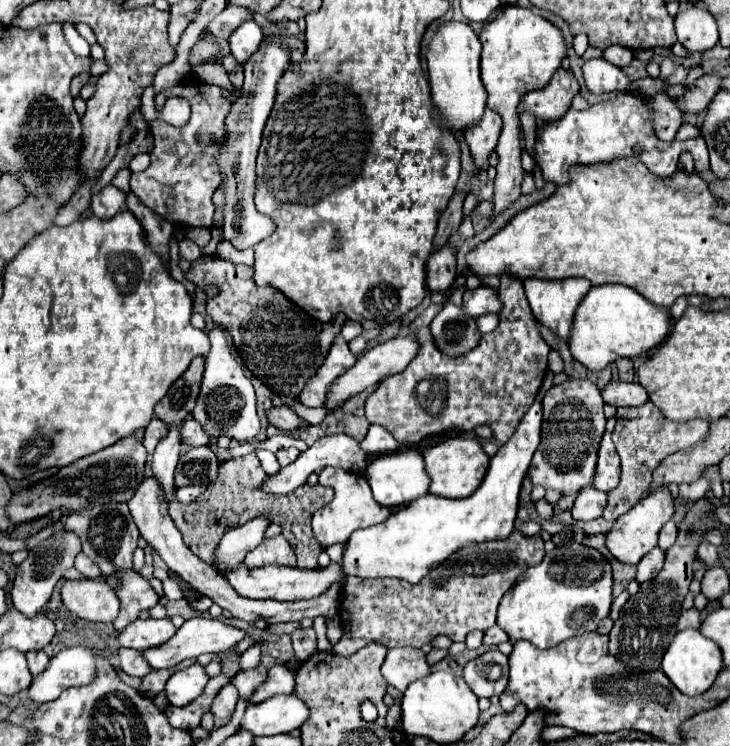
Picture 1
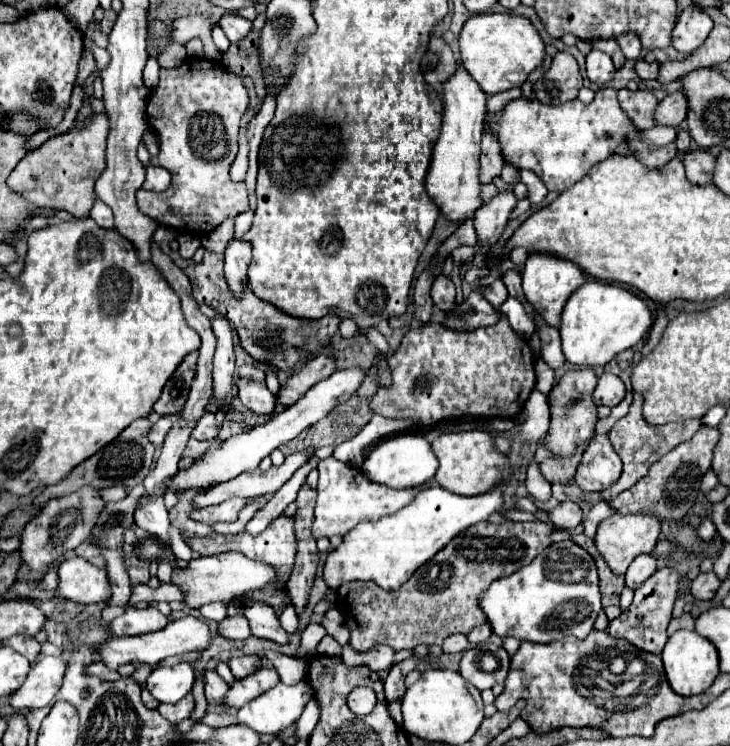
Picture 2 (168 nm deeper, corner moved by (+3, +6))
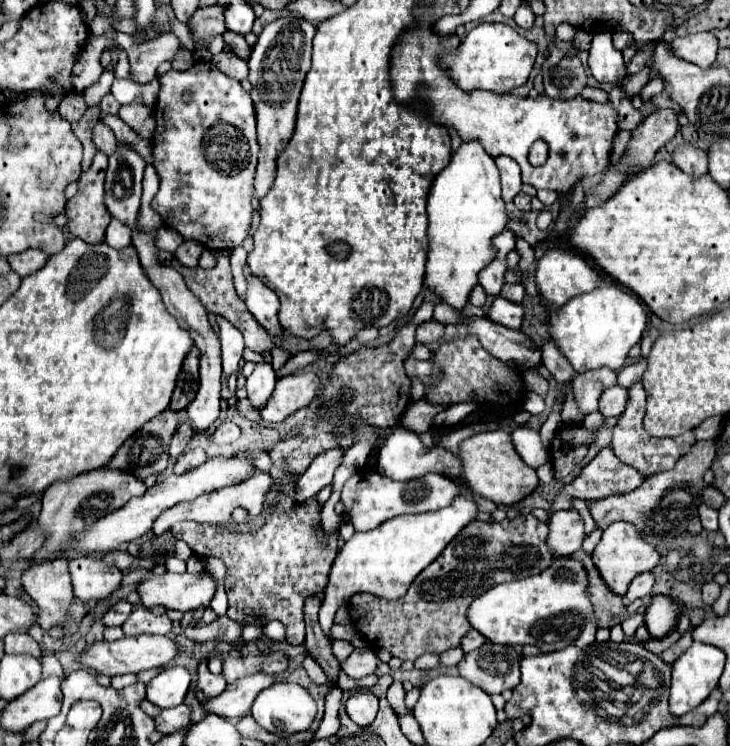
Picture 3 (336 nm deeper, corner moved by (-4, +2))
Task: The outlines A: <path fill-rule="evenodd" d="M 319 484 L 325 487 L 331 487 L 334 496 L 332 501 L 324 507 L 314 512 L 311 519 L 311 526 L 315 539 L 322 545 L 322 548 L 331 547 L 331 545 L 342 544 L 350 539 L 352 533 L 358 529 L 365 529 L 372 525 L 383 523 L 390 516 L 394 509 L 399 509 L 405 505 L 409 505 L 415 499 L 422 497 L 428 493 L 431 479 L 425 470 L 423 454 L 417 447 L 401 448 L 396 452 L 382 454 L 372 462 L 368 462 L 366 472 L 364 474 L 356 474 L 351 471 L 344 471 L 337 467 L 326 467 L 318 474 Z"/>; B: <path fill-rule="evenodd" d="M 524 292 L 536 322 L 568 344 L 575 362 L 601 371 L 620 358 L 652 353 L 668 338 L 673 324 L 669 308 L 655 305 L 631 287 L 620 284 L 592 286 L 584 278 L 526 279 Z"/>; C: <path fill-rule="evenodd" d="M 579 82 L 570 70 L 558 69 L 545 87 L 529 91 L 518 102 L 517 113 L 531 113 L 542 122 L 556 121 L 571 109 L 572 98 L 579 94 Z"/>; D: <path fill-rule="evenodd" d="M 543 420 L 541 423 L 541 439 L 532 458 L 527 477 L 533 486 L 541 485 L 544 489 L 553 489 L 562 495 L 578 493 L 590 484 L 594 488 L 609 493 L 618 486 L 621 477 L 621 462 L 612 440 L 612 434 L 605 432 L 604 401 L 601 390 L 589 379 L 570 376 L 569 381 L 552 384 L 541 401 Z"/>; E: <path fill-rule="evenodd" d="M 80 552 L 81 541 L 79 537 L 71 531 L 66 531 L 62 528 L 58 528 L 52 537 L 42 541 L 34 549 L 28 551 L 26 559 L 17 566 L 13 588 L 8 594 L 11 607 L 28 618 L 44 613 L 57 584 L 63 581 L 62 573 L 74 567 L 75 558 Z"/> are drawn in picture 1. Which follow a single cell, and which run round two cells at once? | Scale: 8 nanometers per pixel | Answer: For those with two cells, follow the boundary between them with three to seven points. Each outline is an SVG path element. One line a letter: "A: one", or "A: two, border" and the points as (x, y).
A: two, border (364, 474), (373, 497), (381, 505), (388, 506), (392, 510)
B: two, border (593, 286), (583, 296), (575, 309), (568, 344)
C: one
D: two, border (605, 432), (600, 439), (595, 473), (591, 483)
E: one

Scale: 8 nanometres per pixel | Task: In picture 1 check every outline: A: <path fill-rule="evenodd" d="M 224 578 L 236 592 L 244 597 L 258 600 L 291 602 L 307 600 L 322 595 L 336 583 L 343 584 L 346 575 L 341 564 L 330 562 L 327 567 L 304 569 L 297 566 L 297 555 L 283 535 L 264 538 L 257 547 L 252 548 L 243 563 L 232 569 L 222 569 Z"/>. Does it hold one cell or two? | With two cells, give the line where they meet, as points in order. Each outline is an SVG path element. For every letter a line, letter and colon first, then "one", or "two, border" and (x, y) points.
A: two, border (243, 563), (249, 567), (266, 564), (297, 566)

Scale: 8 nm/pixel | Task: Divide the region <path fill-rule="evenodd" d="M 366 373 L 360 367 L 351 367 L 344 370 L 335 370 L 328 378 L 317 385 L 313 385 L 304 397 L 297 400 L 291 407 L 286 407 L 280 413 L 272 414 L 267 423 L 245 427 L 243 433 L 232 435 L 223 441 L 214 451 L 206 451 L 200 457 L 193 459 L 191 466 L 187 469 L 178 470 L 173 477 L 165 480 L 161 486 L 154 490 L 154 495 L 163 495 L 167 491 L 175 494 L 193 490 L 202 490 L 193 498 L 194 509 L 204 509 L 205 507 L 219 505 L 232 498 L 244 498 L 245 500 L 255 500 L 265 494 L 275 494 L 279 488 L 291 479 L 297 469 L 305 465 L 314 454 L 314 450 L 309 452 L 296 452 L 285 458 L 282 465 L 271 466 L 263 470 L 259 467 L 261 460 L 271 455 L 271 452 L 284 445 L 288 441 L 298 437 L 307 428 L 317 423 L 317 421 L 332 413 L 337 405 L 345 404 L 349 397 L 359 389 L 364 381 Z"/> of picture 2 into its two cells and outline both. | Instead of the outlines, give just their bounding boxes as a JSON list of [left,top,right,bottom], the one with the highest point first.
[[154,367,366,495],[193,450,314,509]]

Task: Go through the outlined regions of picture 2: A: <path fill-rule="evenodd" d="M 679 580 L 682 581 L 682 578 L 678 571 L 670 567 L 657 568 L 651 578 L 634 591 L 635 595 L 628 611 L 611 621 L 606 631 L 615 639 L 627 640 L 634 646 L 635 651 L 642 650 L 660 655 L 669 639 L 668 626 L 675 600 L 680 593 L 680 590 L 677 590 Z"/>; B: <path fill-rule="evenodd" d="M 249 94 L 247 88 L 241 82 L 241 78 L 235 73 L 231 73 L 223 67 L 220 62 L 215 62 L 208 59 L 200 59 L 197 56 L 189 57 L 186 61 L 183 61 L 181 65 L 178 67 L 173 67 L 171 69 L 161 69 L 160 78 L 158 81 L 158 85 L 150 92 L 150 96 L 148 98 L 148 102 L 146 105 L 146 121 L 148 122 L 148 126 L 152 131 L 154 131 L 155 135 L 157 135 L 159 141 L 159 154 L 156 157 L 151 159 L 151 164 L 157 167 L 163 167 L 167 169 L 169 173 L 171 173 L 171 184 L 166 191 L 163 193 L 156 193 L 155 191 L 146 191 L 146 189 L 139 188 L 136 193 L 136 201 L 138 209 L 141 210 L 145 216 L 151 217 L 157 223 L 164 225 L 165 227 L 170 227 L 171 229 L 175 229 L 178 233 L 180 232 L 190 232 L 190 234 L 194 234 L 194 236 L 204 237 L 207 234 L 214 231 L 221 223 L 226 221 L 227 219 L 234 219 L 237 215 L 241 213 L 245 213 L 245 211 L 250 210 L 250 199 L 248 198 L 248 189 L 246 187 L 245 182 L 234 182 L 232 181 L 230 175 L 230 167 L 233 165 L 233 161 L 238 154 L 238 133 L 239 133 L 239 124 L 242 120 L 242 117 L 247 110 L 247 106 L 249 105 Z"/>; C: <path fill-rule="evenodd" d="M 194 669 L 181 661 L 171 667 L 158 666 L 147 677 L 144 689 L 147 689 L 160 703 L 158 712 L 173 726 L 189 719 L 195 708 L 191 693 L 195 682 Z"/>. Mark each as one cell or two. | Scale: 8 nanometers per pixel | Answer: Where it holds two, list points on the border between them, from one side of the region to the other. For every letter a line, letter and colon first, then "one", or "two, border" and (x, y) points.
A: one
B: one
C: two, border (190, 692), (187, 692), (176, 702), (162, 702), (160, 704)

